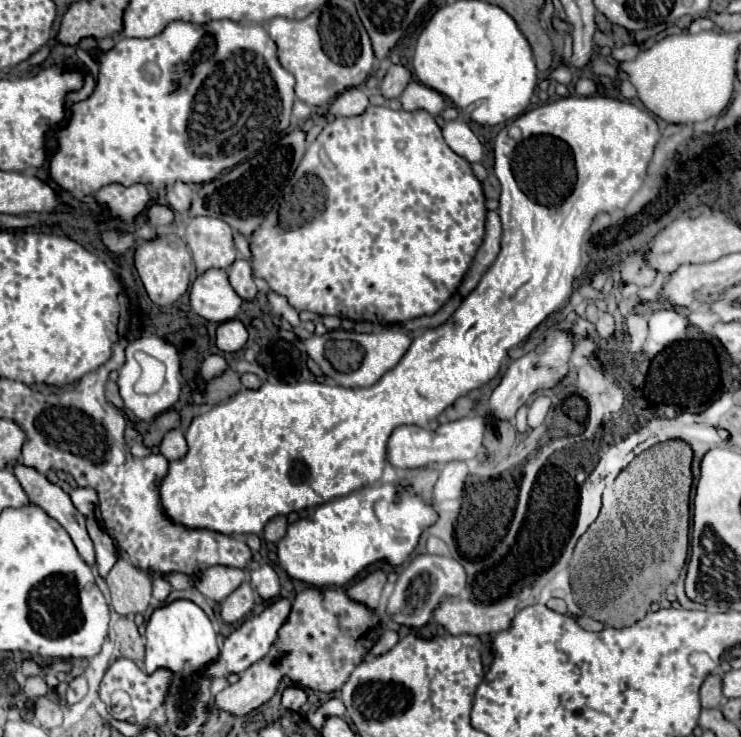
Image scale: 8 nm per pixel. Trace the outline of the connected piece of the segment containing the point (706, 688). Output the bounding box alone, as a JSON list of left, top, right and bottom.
[700,676,722,708]

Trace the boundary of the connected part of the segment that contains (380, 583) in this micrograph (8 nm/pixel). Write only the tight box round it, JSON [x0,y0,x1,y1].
[348,570,386,608]

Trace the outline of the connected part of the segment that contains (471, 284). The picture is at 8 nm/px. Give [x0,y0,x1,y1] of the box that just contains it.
[460,210,502,296]

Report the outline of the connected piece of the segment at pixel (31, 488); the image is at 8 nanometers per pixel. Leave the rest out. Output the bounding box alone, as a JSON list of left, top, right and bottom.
[14,462,96,568]

